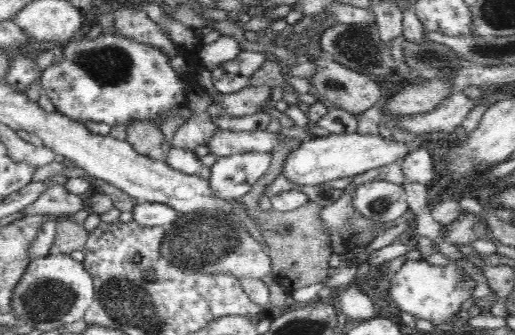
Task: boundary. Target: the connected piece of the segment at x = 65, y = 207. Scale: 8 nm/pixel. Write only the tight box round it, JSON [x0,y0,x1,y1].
[21,184,85,217]

